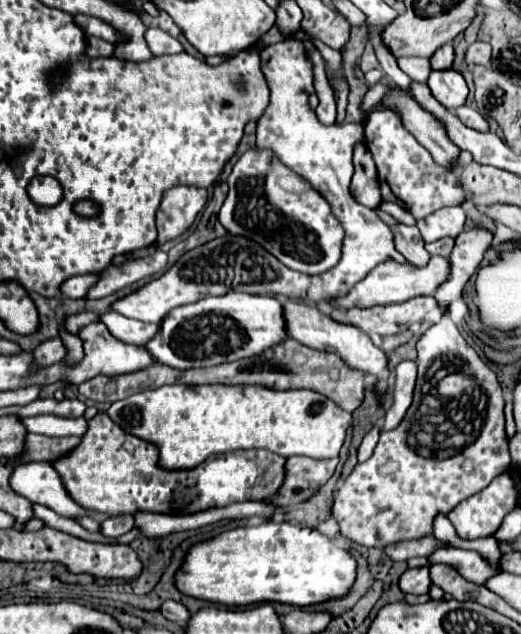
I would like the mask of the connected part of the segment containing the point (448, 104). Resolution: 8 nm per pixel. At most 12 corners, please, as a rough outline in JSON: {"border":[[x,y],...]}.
{"border":[[451,68],[431,72],[431,94],[449,110],[463,106],[467,84]]}

